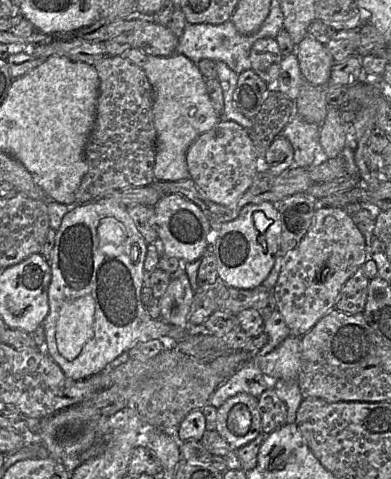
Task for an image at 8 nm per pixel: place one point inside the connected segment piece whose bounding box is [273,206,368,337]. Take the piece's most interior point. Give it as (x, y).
(313, 273)

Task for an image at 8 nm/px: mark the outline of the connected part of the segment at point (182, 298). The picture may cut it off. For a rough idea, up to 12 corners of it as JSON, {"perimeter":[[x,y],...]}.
{"perimeter":[[183,269],[159,298],[160,319],[186,328],[194,291]]}

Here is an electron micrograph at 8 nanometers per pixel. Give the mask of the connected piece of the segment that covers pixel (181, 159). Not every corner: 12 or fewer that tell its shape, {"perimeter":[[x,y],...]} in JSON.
{"perimeter":[[147,56],[158,181],[220,120],[196,63]]}

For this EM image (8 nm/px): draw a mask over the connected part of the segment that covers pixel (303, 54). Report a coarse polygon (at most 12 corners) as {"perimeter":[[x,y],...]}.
{"perimeter":[[307,33],[293,53],[305,81],[328,84],[335,61]]}

